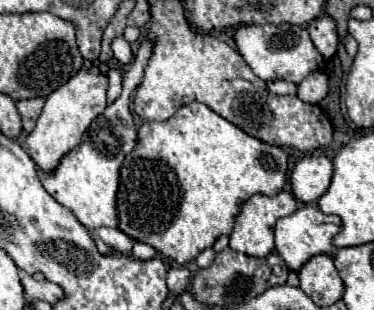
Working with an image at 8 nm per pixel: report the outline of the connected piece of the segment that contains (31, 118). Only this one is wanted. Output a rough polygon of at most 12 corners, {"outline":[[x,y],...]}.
{"outline":[[44,97],[16,103],[26,133],[34,129]]}

